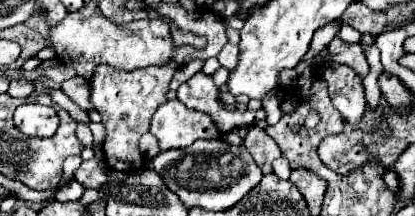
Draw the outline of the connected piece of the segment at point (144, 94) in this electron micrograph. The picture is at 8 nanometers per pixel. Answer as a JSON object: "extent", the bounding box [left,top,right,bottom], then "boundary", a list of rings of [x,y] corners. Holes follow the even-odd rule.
{"extent":[91,61,177,173],"boundary":[[[167,61],[163,67],[143,67],[139,71],[119,71],[115,67],[99,65],[95,67],[95,75],[91,77],[91,103],[103,117],[103,125],[107,129],[107,137],[103,143],[107,165],[115,171],[131,173],[145,167],[143,155],[139,151],[139,137],[149,131],[151,117],[159,105],[163,105],[165,93],[169,89],[169,81],[175,73],[177,63]],[[125,115],[125,119],[121,119]]]}

